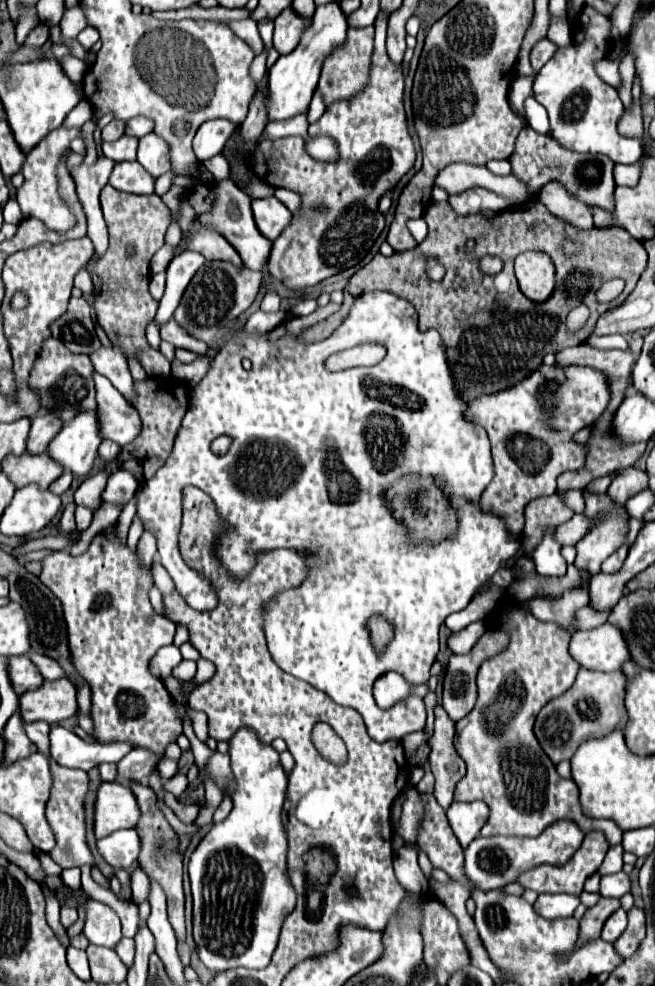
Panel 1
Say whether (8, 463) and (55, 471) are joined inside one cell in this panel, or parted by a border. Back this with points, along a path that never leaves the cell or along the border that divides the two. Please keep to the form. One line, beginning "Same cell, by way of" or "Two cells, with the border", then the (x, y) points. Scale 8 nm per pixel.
Same cell, by way of (32, 468)

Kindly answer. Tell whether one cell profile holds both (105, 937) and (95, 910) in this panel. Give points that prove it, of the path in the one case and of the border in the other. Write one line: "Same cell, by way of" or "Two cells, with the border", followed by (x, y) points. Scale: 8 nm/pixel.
Same cell, by way of (100, 932)

